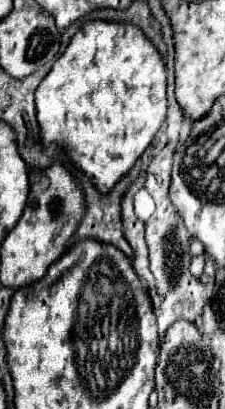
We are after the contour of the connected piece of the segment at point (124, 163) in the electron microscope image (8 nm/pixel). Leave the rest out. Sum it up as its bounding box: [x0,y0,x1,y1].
[35,20,167,192]

